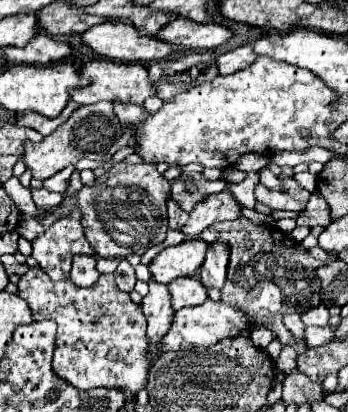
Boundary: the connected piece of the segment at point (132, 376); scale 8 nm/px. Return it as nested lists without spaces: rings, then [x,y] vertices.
[[[29,268],[19,284],[17,294],[23,298],[33,314],[33,320],[37,322],[53,318],[59,324],[57,330],[57,348],[53,354],[53,370],[59,374],[59,378],[71,382],[79,390],[91,390],[91,388],[119,388],[119,390],[131,390],[137,394],[147,384],[147,372],[151,368],[151,358],[147,354],[147,320],[141,312],[141,306],[135,304],[127,292],[121,292],[115,286],[113,274],[101,274],[99,280],[89,288],[75,286],[69,278],[53,282],[41,268]]]

